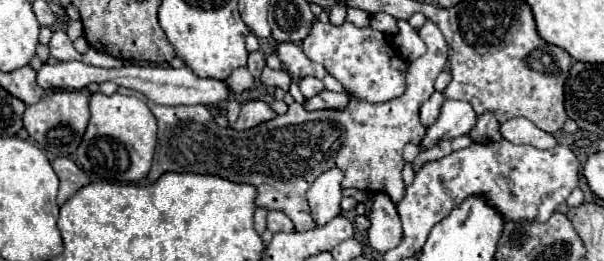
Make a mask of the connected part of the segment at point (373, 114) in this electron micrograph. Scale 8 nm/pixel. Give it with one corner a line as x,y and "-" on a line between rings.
425,20
419,28
419,36
426,43
427,51
409,64
405,72
405,94
383,104
369,104
351,98
349,106
341,112
307,112
301,104
293,102
287,114
263,122
251,130
237,132
233,128
217,126
205,106
161,106
147,100
147,106
159,122
157,152
153,168
147,176
149,182
157,182
165,172
191,172
219,176
237,184
253,184
257,188
255,206
285,212
297,232
317,226
309,212
305,194
319,174
335,166
344,172
344,189
383,192
395,204
401,202
405,196
405,186
401,180
401,154
407,142
419,144
425,136
425,126
419,120
419,108
435,92
433,82
445,68
449,54
443,34
431,20

